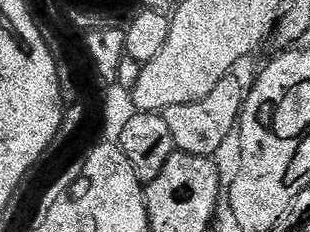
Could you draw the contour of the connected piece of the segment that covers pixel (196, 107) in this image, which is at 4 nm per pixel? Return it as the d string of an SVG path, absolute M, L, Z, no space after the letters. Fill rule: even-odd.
M238 75L226 76L217 86L213 86L213 91L205 94L197 102L181 102L177 106L169 106L163 111L165 123L169 126L169 134L173 134L173 142L176 149L185 154L194 156L214 157L215 152L223 148L223 143L227 139L232 139L236 131L239 115L243 113L243 102L245 99L245 84L237 78Z

